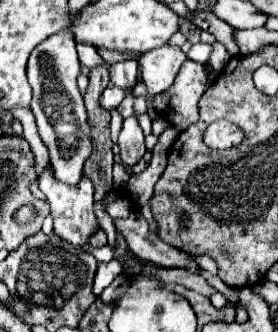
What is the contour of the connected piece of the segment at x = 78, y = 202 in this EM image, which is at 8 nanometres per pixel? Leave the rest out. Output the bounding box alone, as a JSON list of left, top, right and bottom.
[39,169,99,247]

